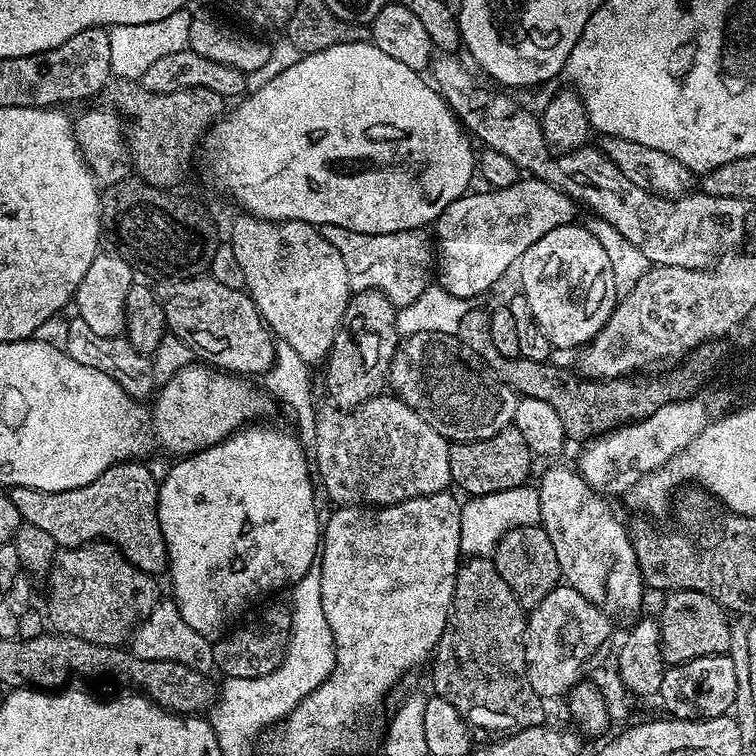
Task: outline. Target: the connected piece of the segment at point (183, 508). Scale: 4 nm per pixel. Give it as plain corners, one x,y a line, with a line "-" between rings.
245,426
232,435
227,436
220,444
209,448
203,448
200,452
194,452
175,461
176,465
169,470
159,481
158,487
158,522
162,530
162,538
168,547
167,575
172,575
171,599
175,600
176,608
186,618
187,624
198,634
209,638
219,638
224,635
226,629
233,622
239,621
245,615
244,611
251,606
255,600
276,592
279,588
287,589
295,586
310,570
310,566
317,563
318,553
322,547
322,522
314,510
314,483
313,473
310,471
310,460
304,457
306,448
300,443
291,432
283,432
280,428
252,428
256,426

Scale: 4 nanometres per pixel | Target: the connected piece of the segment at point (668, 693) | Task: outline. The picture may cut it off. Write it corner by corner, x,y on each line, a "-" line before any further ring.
703,656
685,664
665,667
658,700
664,703
669,717
677,720
709,720
727,716
736,707
738,678
734,662
727,656

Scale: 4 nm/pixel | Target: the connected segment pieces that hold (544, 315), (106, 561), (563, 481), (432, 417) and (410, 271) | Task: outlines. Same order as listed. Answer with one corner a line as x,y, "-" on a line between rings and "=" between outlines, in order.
573,222
550,230
545,237
534,242
518,261
520,284
524,287
521,288
522,295
526,298
526,302
530,302
532,318
546,334
552,348
580,350
591,344
592,339
602,330
602,326
606,326
610,314
618,303
614,270
610,266
606,250
602,250
598,238
594,238
594,234
590,234
587,227
580,225
579,228
578,225
579,223
=
107,542
60,548
47,573
48,608
46,620
57,633
77,636
91,644
120,646
135,627
160,603
162,593
157,577
138,570
124,559
120,549
=
548,468
540,476
538,481
540,490
540,505
542,514
540,524
550,534
550,542
554,542
554,554
558,554
558,566
561,577
572,587
582,594
594,606
598,606
609,616
635,617
640,603
644,600
646,585
644,576
640,573
636,551
632,545
632,539
628,533
625,521
620,521
620,516
611,508
609,501
601,493
596,492
584,481
579,471
568,468
=
419,332
405,336
396,345
396,353
390,362
388,384
391,391
416,411
423,420
430,422
438,434
450,442
494,438
516,418
518,394
511,384
505,384
493,369
489,368
485,357
479,356
472,348
464,348
459,335
447,336
441,332
=
319,225
319,230
342,254
346,266
346,278
352,292
378,290
390,298
390,302
402,309
414,304
434,280
434,240
425,229
411,228
390,234
362,234
346,230
342,226

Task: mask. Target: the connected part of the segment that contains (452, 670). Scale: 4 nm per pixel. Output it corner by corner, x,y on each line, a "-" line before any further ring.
483,556
465,559
456,571
452,612
448,615
430,665
435,695
446,698
446,702
450,702
450,706
454,706
454,710
458,710
473,729
485,728
488,732
496,732
492,734
511,734
524,728
538,728
545,723
545,701
534,694
534,686
530,686
526,674
524,631
527,628
526,610
516,600
514,590
502,582
502,574
498,574
495,563

